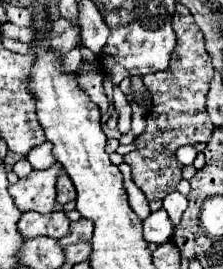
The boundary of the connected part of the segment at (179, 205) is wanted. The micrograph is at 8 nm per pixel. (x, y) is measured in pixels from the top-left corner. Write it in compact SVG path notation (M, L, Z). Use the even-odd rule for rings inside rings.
M172 192L170 196L166 196L166 198L162 200L162 204L164 204L164 210L168 212L168 216L174 220L174 226L180 222L182 212L188 208L188 200L186 200L186 196L180 194L180 192Z

